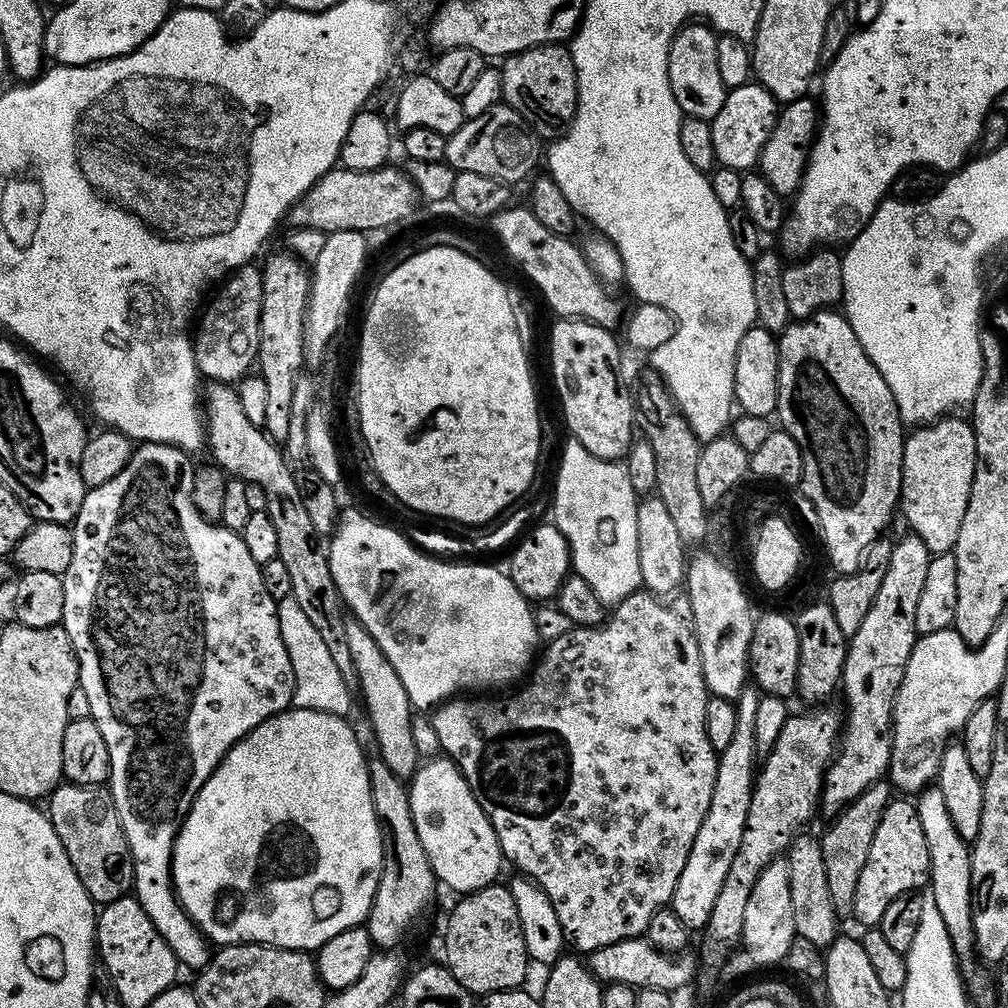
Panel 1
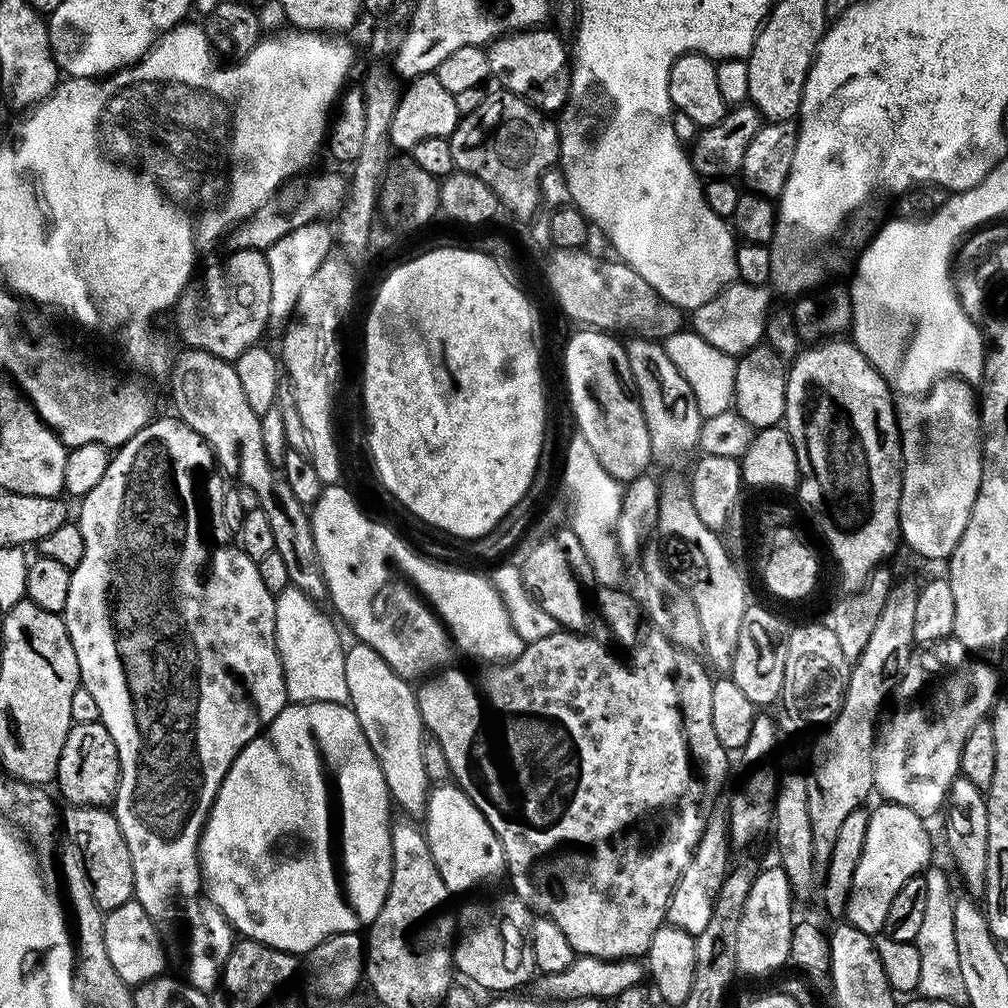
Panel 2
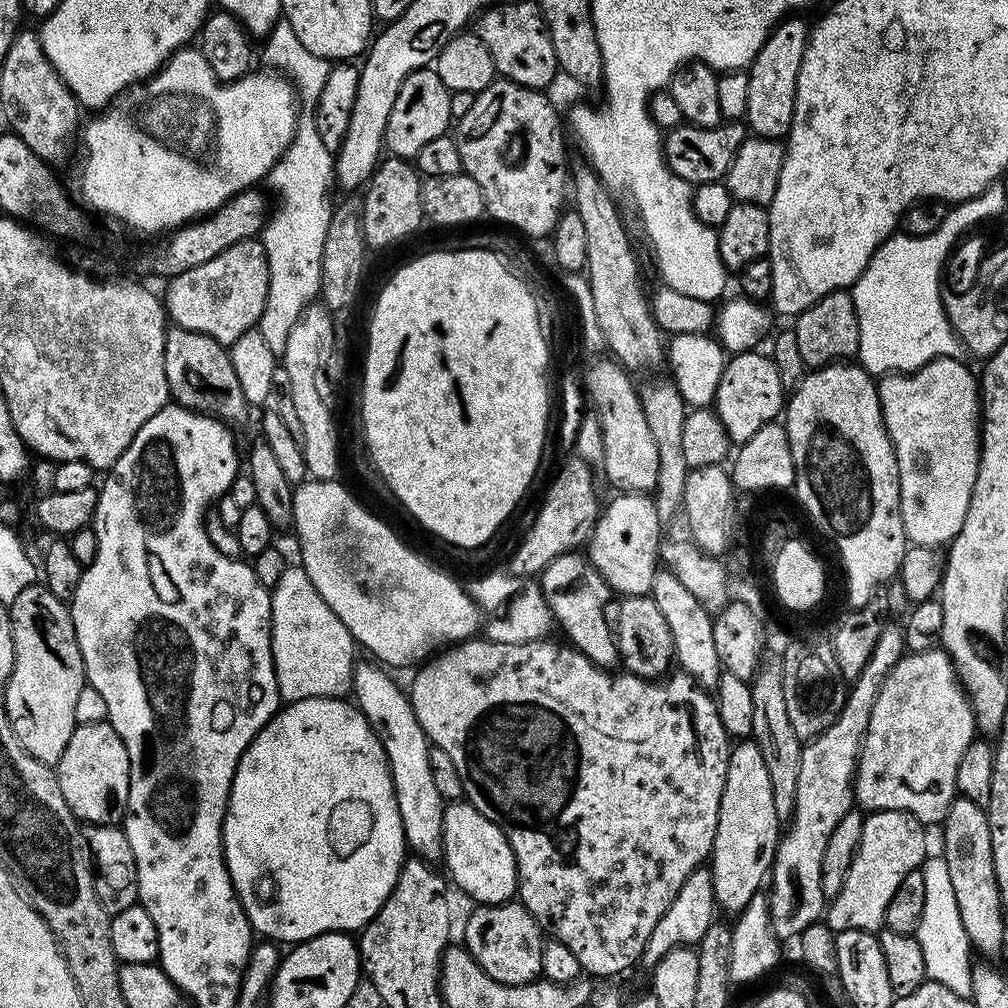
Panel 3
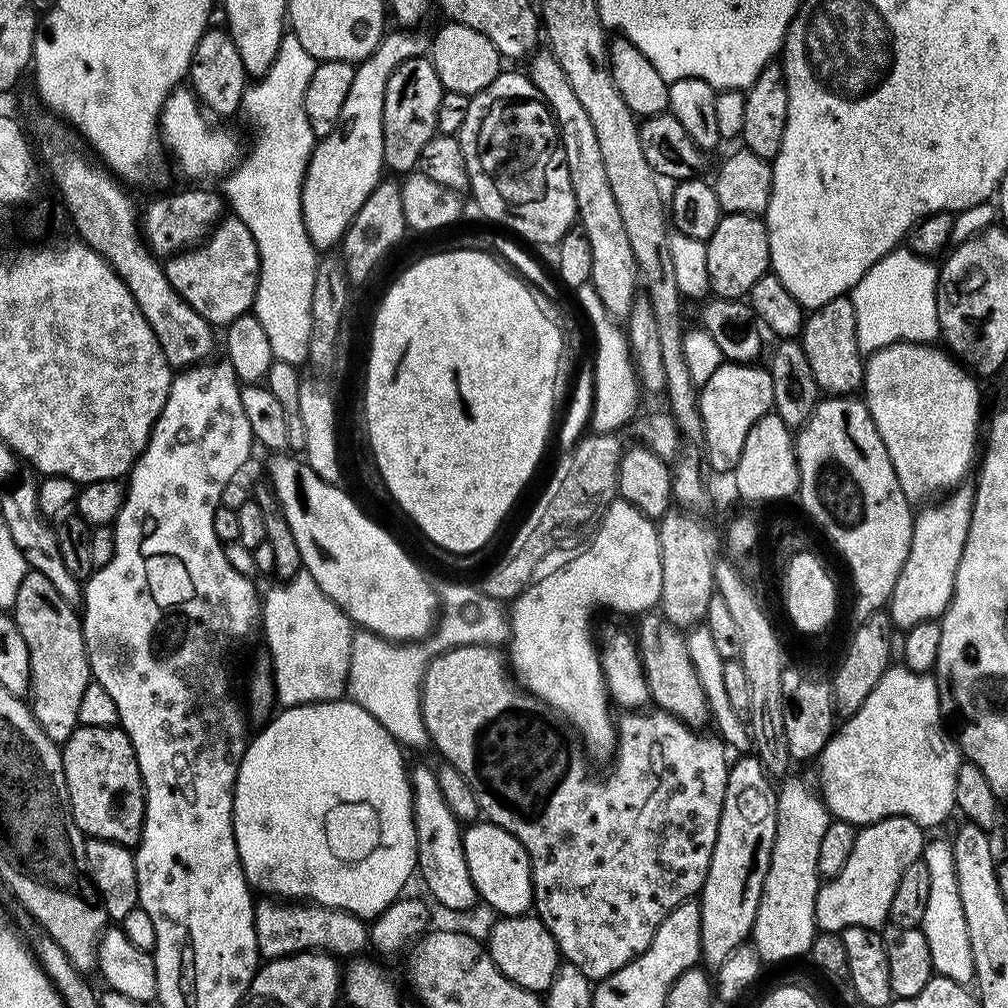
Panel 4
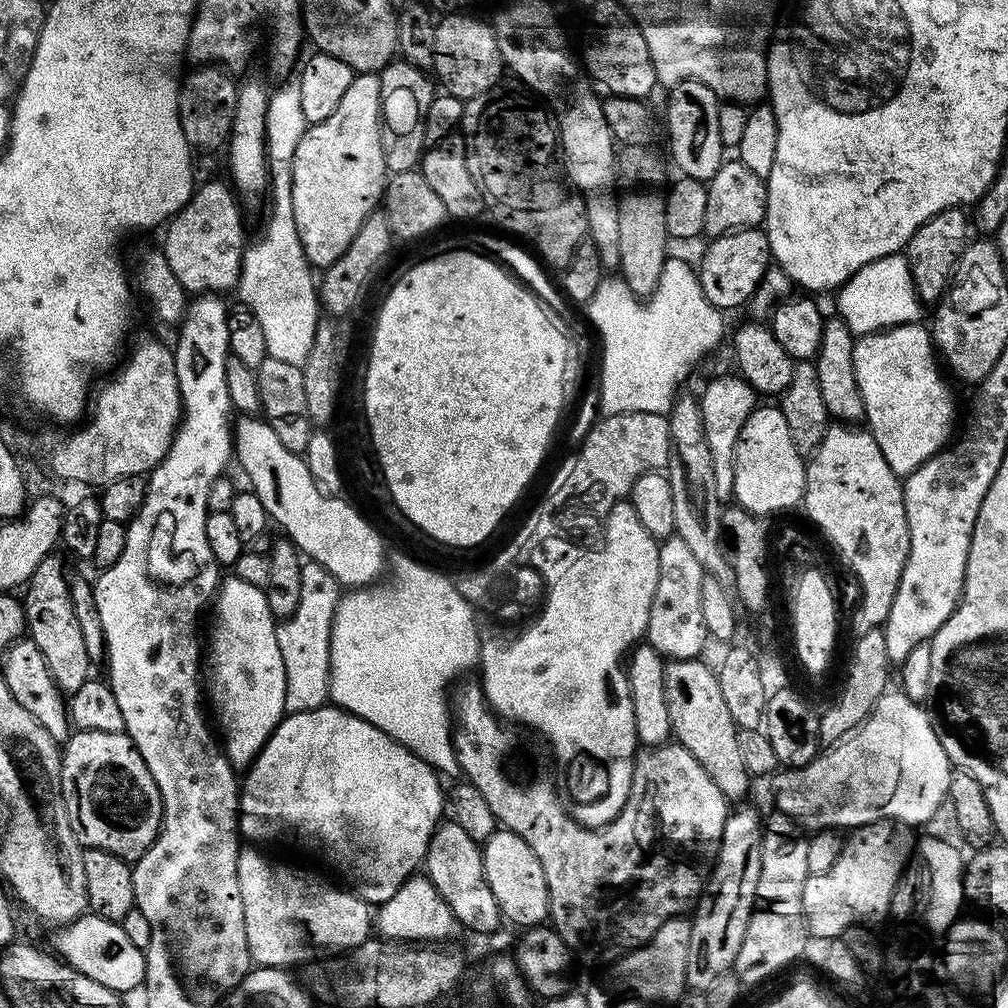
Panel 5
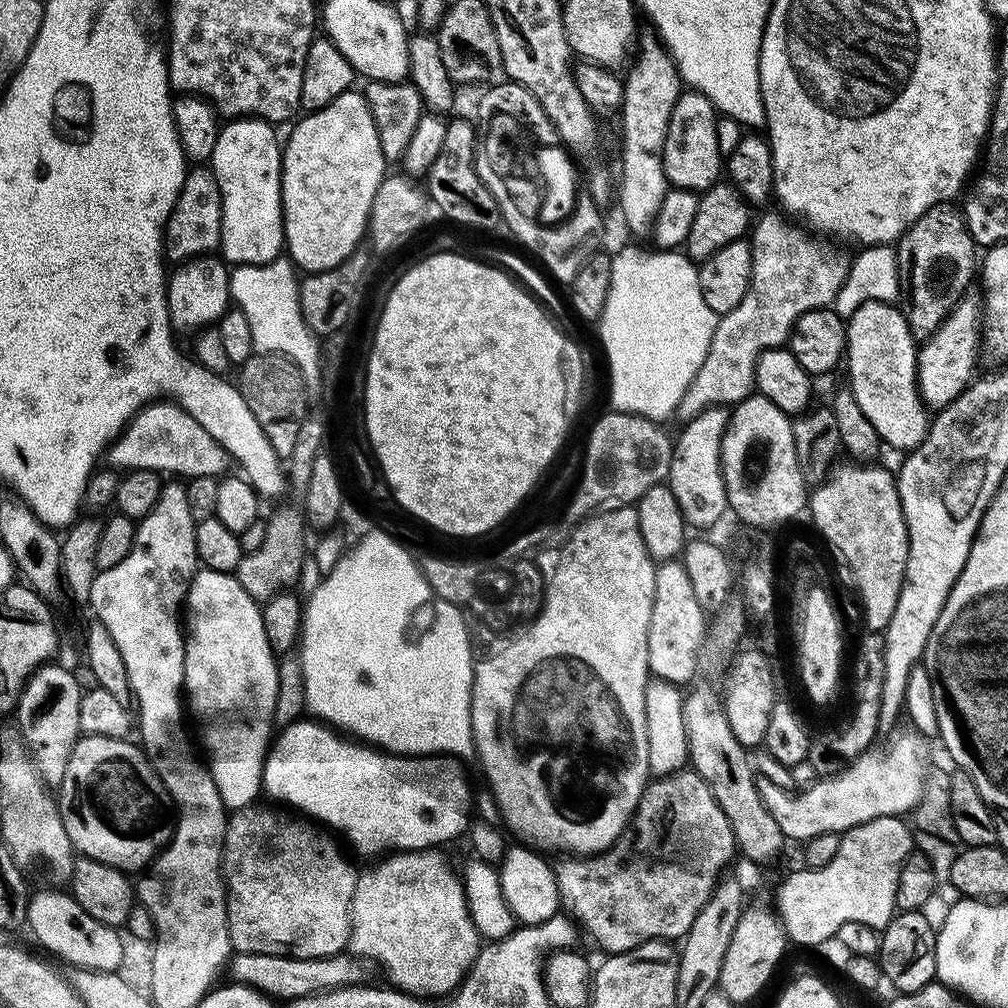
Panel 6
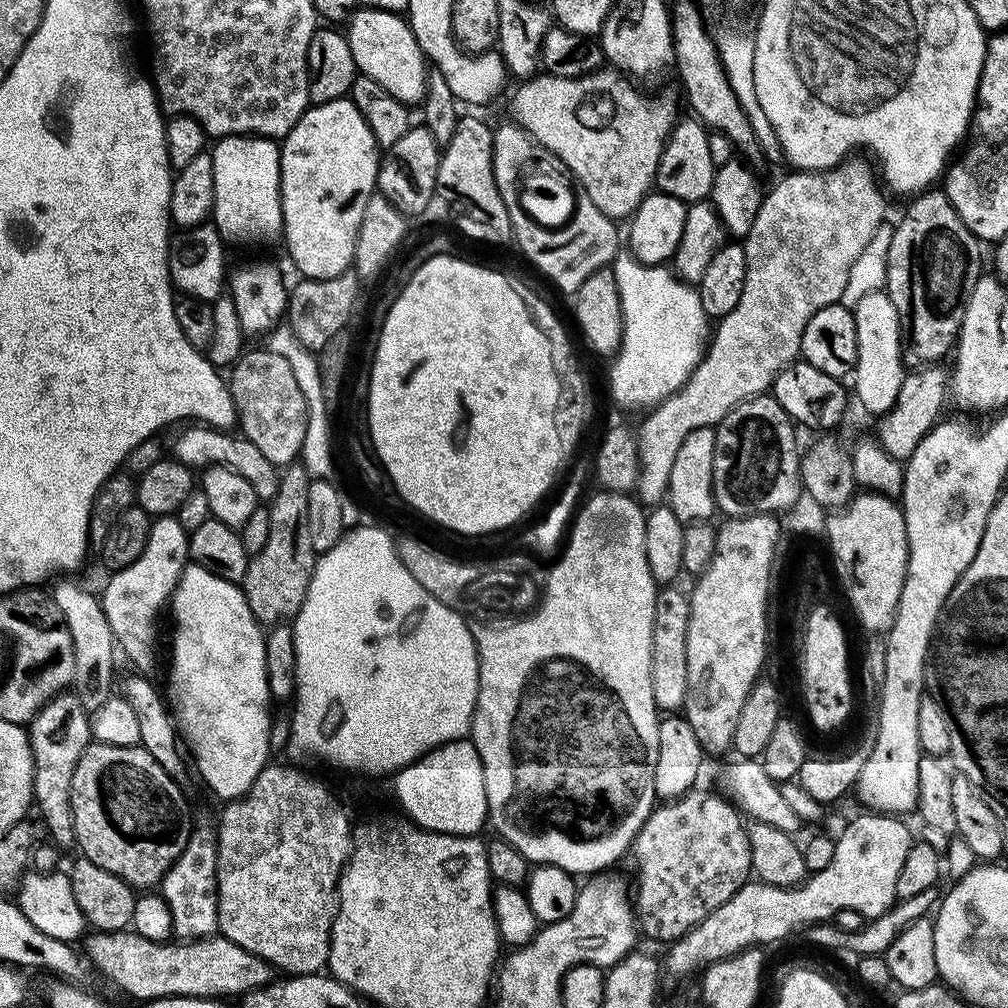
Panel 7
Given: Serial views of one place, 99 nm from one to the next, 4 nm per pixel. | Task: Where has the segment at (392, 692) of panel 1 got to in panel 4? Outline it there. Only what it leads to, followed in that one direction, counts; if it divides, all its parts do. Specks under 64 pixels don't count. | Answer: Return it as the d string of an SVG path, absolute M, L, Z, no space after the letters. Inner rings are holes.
M413 767L410 772L412 782L412 808L415 810L416 826L416 867L418 876L424 879L428 892L444 908L452 912L464 912L478 904L476 887L470 878L470 868L466 866L464 834L461 821L450 814L442 790L438 790L435 771Z

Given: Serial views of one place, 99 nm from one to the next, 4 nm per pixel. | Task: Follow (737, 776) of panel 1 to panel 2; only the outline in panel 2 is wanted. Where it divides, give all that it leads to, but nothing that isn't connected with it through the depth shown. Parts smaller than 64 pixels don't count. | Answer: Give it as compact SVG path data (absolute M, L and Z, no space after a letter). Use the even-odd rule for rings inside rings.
M719 814L713 815L702 830L702 838L698 838L694 858L690 858L682 878L678 878L678 886L674 886L674 894L670 898L668 907L667 923L686 930L694 937L702 934L702 929L706 927L710 913L714 910L714 898L718 894L718 886L722 886L724 875L730 867L728 848L730 849L730 837L725 817Z

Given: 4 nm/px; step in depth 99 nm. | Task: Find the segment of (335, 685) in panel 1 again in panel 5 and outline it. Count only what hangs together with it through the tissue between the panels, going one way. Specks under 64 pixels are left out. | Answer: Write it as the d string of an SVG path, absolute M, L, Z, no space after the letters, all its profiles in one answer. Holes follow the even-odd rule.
M302 563L302 598L294 614L281 619L276 630L282 666L286 666L285 713L309 712L329 703L328 634L341 595L341 584L321 564Z

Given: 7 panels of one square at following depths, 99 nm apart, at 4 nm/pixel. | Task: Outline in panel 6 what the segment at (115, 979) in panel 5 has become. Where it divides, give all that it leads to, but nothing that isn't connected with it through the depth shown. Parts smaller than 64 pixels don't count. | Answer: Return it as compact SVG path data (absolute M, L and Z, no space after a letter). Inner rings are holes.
M48 890L31 897L27 906L27 927L32 927L36 940L45 948L45 953L53 952L60 960L72 964L73 969L89 968L95 972L114 972L124 960L124 944L117 929L90 918L82 906L67 891Z

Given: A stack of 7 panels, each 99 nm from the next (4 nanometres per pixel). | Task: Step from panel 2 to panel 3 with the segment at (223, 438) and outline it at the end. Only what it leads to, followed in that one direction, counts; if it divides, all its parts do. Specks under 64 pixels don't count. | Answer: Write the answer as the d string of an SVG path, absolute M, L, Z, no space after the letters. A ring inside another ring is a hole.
M169 327L164 333L164 369L168 395L181 408L214 416L233 425L247 418L250 406L242 394L238 374L234 374L234 362L230 362L228 348L214 342L214 338L187 332L185 328Z

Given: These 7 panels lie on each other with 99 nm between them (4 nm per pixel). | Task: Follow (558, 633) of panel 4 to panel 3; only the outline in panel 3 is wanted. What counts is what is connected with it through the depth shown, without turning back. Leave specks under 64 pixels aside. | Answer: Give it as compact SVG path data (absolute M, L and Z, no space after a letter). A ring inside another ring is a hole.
M625 492L616 494L609 504L607 501L603 505L596 527L587 541L586 555L613 593L624 596L647 596L651 593L658 571L658 553L662 539L660 528L662 522L651 495Z

